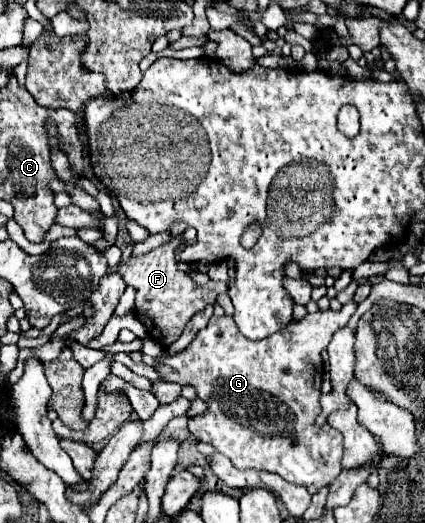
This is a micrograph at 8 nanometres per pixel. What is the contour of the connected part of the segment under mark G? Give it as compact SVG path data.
M350 301L350 303L346 303L340 311L328 309L328 311L306 313L300 321L292 321L292 323L286 325L282 331L278 331L278 333L274 333L274 335L270 335L270 337L255 341L246 339L246 337L238 331L238 327L236 327L236 323L234 323L232 317L228 317L228 315L212 317L212 319L208 321L208 327L202 329L202 331L198 331L198 335L194 337L194 341L192 341L184 351L180 351L180 353L168 353L168 351L164 349L162 355L156 357L154 371L156 371L156 373L160 375L160 379L166 381L166 383L178 383L178 385L182 385L182 387L184 387L184 385L192 385L192 387L196 389L196 395L206 403L208 409L206 409L202 415L190 417L190 421L188 421L188 431L190 431L198 441L210 443L218 453L226 455L236 469L264 469L264 471L270 471L270 473L280 475L280 477L286 479L288 483L304 485L310 493L316 493L318 489L322 489L324 485L328 485L330 481L334 481L334 479L340 475L340 471L342 471L342 467L340 467L340 459L342 459L342 433L340 433L340 431L334 431L328 423L322 425L322 427L314 427L314 419L316 419L318 413L320 413L320 403L318 403L318 399L320 399L320 385L322 385L322 373L324 373L324 365L322 365L320 353L322 353L322 349L328 347L330 335L332 335L338 327L344 327L344 325L348 323L348 319L354 315L356 307L358 307L358 305L356 305L354 301Z

